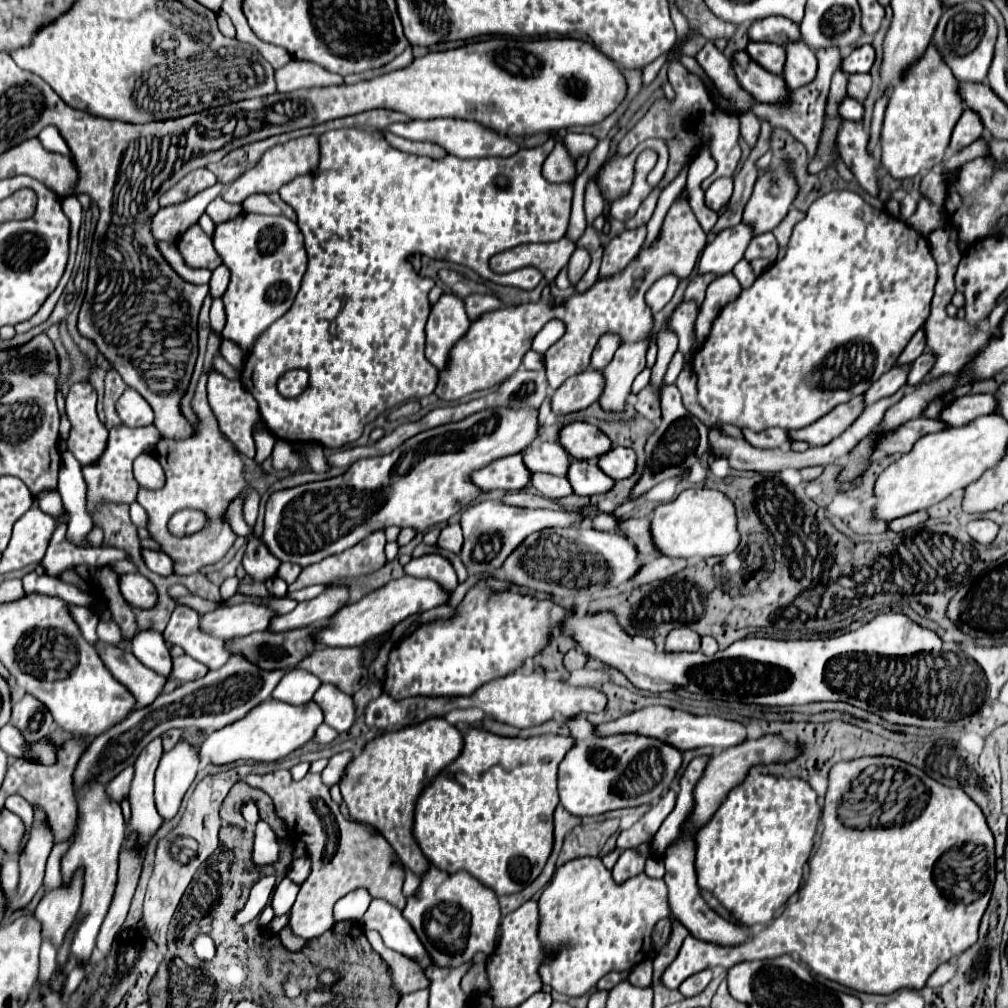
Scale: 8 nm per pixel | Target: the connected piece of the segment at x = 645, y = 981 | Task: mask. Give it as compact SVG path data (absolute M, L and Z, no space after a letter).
M653 959L647 960L637 964L632 968L629 976L629 981L635 986L645 988L652 984L653 979Z

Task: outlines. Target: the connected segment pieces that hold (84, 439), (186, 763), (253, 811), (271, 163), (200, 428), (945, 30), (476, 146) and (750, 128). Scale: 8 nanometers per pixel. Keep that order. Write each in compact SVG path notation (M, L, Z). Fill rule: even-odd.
M89 382L73 384L65 396L65 410L71 420L69 450L83 466L91 466L103 456L107 446L107 428L95 412L97 392Z
M179 740L169 752L163 752L155 774L155 802L165 820L171 820L185 796L187 788L195 780L199 770L199 746Z
M249 802L249 804L243 806L243 817L249 827L255 827L259 822L258 808L255 803Z
M305 136L305 138L297 138L297 140L289 140L287 144L279 144L269 148L261 160L245 170L237 180L233 180L225 190L223 190L223 199L229 203L241 204L247 196L263 192L263 194L271 194L277 192L283 184L291 182L295 176L303 176L307 172L315 170L315 164L319 164L319 146L317 146L317 136Z
M209 372L201 374L197 388L195 388L195 396L191 400L191 408L199 418L199 424L195 426L195 434L189 436L189 438L183 438L183 440L161 438L157 442L157 448L151 452L165 470L165 486L159 488L159 490L139 488L139 492L137 492L137 502L145 508L145 512L149 516L147 530L151 534L151 538L165 552L175 550L177 544L179 544L179 540L175 536L171 536L171 532L167 530L167 522L177 510L185 510L185 508L201 510L201 512L205 512L207 520L211 520L211 558L171 558L173 560L173 574L177 574L177 576L187 576L187 574L199 572L203 566L215 564L227 554L227 550L233 546L237 536L231 530L231 526L225 522L225 514L227 514L229 504L237 496L245 494L243 518L249 526L255 526L257 506L259 506L257 490L247 486L245 478L243 478L245 462L241 460L241 456L233 448L233 444L219 430L217 418L207 404L207 390L205 390L207 376L209 376Z
M967 2L943 10L943 16L933 34L933 44L959 82L985 82L993 60L997 32L999 30L993 16L987 14L987 10L979 2Z
M437 118L437 120L414 120L405 123L391 124L387 128L391 134L407 138L407 140L429 140L445 148L449 154L457 158L485 158L485 156L513 156L519 150L519 144L507 136L499 136L497 132L491 132L483 128L477 122L467 122L461 118Z
M753 112L741 114L741 136L753 148L759 138L759 118Z

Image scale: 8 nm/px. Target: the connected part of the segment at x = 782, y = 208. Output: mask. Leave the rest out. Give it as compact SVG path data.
M787 162L767 168L757 178L755 190L743 212L743 224L751 226L753 236L771 232L789 212L795 192L795 178L791 176Z

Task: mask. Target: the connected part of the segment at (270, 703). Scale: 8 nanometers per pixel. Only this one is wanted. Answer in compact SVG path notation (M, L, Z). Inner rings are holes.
M269 698L255 706L245 718L211 732L211 736L201 744L201 758L209 758L213 764L229 764L235 760L253 762L275 762L291 754L293 750L307 744L317 728L323 724L323 710L317 702L307 702L301 706L291 706L287 702Z

